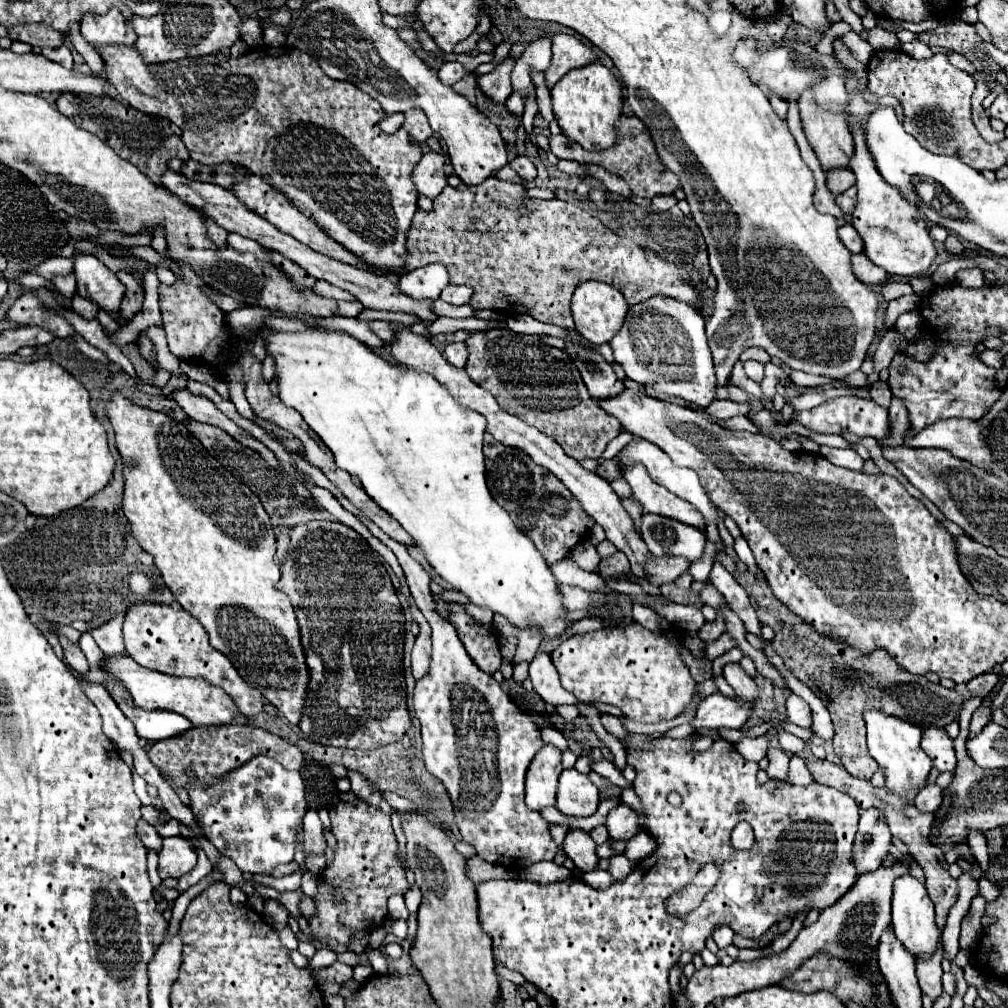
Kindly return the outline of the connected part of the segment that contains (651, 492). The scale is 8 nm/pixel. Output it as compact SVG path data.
M634 463L632 467L622 467L622 475L630 483L632 495L644 505L644 509L648 513L664 515L664 517L704 529L704 521L698 515L698 511L694 511L694 507L690 507L690 503L676 497L666 487L654 483L650 479L646 467L642 467L640 463Z

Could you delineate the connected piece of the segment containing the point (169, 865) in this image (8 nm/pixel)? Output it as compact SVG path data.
M162 837L158 851L158 873L162 879L180 879L196 865L196 851L184 837Z

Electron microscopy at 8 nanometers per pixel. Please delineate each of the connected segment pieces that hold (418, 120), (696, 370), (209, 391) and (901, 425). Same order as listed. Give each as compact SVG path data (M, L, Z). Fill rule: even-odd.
M410 109L410 111L404 113L404 117L406 117L406 119L404 119L402 127L406 129L406 133L408 133L414 141L418 141L418 143L426 143L426 139L434 135L432 127L428 125L426 114L421 109Z
M654 295L642 303L636 303L628 309L624 325L610 341L610 347L614 351L616 363L620 363L624 367L628 379L644 385L646 389L650 389L654 393L674 395L684 401L692 401L700 407L706 407L708 403L714 401L716 375L714 375L714 367L712 367L706 333L704 333L704 317L700 315L700 311L696 307L670 299L666 295Z
M186 377L186 389L190 391L190 393L194 393L194 395L202 395L202 397L208 397L212 403L218 403L220 399L220 395L210 387L210 385L206 385L206 383L198 383L198 381L194 381L194 379L188 379Z
M892 397L892 403L888 407L888 415L890 415L890 423L892 423L892 435L884 441L880 441L880 445L902 445L902 437L906 433L906 429L910 427L908 425L908 409L906 409L906 403L898 397Z

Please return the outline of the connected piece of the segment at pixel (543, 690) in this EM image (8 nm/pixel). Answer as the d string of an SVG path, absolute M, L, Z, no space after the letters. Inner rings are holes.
M542 647L536 651L532 663L530 663L530 679L534 685L534 691L552 705L574 705L576 699L570 697L568 691L562 689L558 681L558 673L552 673L552 659L550 653L546 653Z

